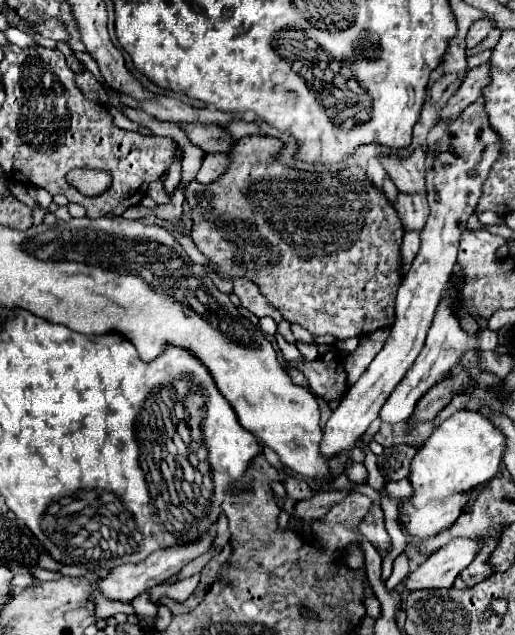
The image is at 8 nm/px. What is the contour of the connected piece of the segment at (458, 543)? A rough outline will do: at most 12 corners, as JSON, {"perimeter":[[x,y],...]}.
{"perimeter":[[454,539],[432,553],[406,587],[450,589],[472,563],[476,543]]}

